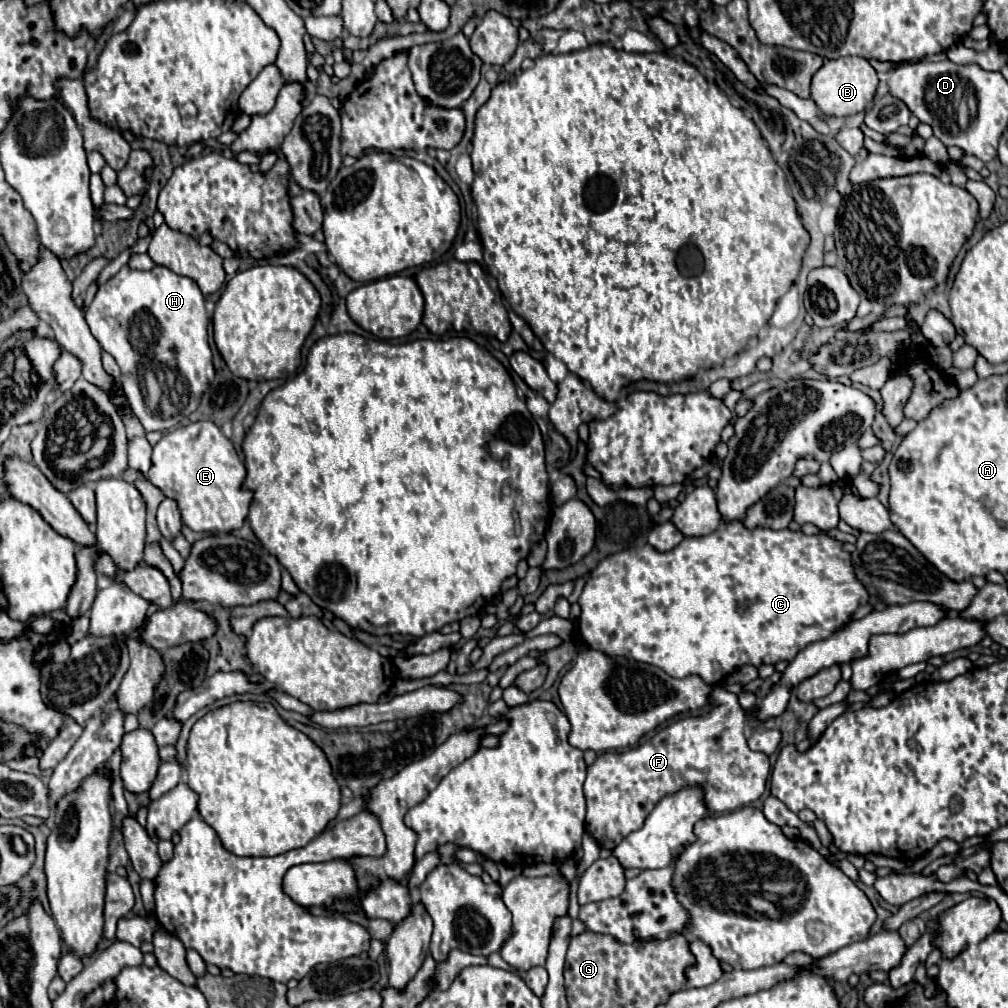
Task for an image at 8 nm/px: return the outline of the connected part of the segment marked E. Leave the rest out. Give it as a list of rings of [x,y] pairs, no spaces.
[[[210,420],[194,422],[164,434],[154,446],[148,478],[168,498],[180,504],[184,524],[196,532],[232,532],[242,528],[248,516],[252,492],[244,490],[244,462],[232,442]]]

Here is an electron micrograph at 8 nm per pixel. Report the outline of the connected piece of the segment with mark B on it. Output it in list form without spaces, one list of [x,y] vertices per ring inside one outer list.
[[[846,56],[838,60],[828,60],[812,78],[812,100],[826,116],[854,116],[874,100],[878,88],[878,74],[872,64],[860,56]]]

